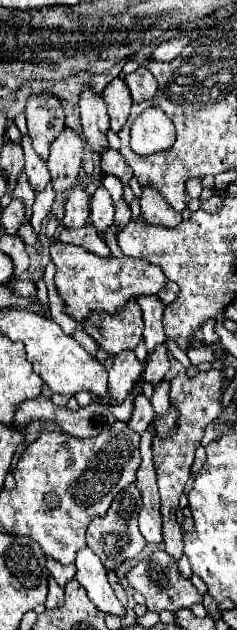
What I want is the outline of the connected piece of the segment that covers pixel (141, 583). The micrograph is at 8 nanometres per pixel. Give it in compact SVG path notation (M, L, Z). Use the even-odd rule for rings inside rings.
M157 550L153 552L153 558L149 560L141 560L129 574L127 574L127 580L131 582L131 586L141 592L145 596L145 604L151 612L161 612L161 610L169 610L169 612L177 612L181 608L191 608L193 604L201 602L201 596L197 592L197 588L185 580L181 574L179 574L179 568L177 568L177 562L167 556L167 552L163 550Z

